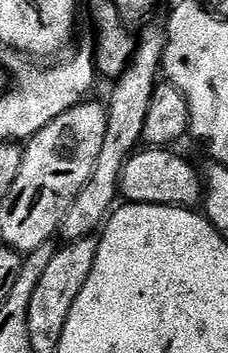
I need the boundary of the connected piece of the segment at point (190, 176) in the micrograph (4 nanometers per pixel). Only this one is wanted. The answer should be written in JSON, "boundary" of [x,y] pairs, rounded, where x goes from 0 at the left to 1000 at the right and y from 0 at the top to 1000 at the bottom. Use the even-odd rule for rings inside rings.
{"boundary":[[[636,416],[583,431],[526,507],[526,541],[548,569],[588,578],[689,578],[750,589],[855,592],[895,564],[904,524],[882,479],[737,419]]]}

